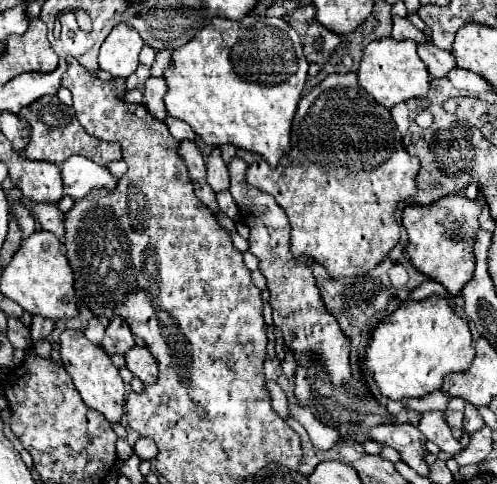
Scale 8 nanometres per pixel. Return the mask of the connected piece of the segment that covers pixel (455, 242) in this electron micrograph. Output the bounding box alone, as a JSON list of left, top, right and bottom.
[403,191,481,297]

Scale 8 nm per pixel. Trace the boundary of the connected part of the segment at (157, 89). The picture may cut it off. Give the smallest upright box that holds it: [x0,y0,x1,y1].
[143,77,167,119]

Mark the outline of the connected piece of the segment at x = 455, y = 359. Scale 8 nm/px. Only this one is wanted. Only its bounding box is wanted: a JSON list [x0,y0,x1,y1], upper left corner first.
[363,295,473,401]

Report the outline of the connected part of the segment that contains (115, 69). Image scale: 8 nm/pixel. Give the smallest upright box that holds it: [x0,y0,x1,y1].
[99,25,143,79]

